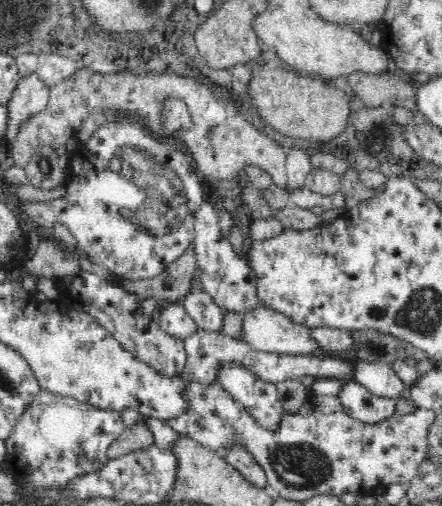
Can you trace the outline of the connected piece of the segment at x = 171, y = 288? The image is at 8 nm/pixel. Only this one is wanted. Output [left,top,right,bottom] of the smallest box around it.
[122,241,198,302]

